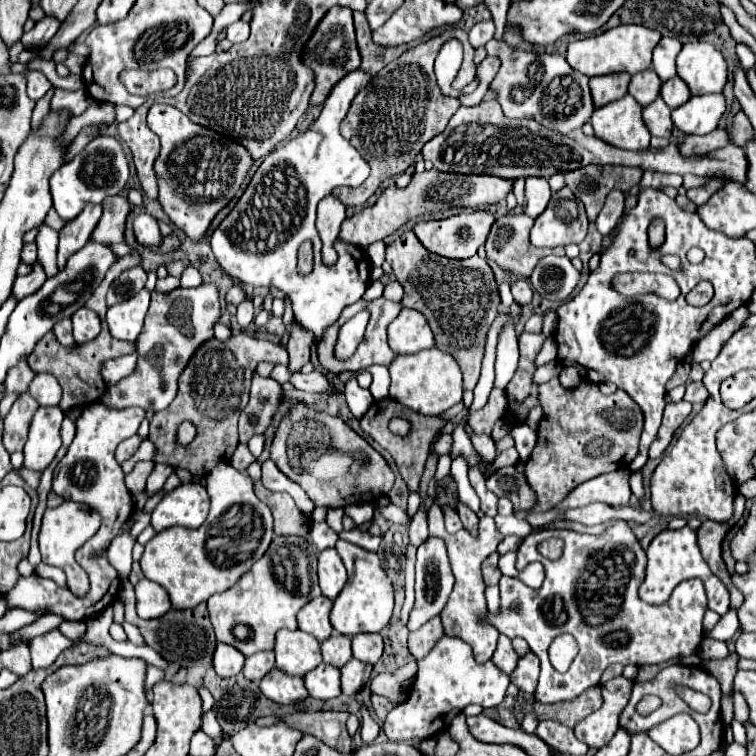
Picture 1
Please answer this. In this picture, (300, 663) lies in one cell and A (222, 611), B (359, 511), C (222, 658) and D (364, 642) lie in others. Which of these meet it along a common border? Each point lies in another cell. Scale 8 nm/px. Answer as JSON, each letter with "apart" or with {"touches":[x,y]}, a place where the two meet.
{"A":{"touches":[278,630]},"B":"apart","C":"apart","D":"apart"}

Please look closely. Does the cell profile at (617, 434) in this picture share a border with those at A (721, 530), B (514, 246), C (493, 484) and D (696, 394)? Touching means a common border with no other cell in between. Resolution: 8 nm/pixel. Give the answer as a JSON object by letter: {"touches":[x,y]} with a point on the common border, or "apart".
{"A":"apart","B":"apart","C":{"touches":[532,490]},"D":"apart"}

